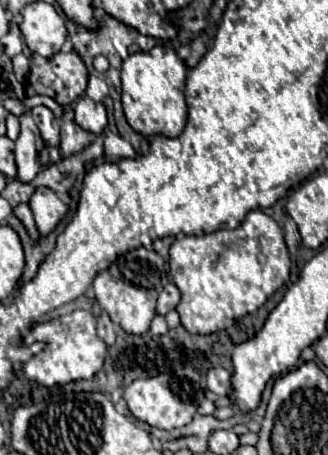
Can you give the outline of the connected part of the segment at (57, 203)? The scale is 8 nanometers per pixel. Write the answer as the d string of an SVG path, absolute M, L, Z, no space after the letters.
M36 189L30 199L30 209L42 237L50 235L68 211L66 203L52 189Z

